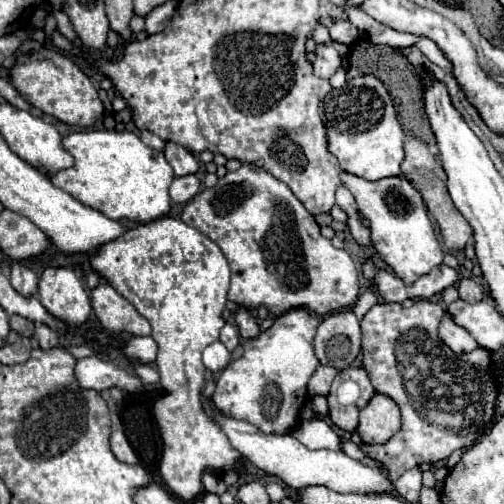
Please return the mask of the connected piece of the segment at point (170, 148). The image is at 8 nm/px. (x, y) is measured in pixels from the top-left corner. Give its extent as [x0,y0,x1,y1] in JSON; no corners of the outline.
[165,142,199,176]

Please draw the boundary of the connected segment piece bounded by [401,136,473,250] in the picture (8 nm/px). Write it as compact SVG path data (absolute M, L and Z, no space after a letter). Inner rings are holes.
M407 136L405 140L405 160L403 160L403 176L413 184L415 190L421 192L431 216L437 220L439 228L441 228L441 236L443 236L443 242L449 250L463 250L467 240L473 236L473 230L469 226L469 222L459 214L459 210L453 206L451 198L449 198L449 192L447 192L447 186L445 186L445 172L441 168L441 164L435 160L435 156L429 152L427 144L415 136Z

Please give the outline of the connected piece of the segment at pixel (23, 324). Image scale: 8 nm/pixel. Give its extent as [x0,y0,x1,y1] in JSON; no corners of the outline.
[9,316,33,338]

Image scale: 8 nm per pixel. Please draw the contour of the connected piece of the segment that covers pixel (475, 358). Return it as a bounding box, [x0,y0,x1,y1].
[361,300,497,480]

